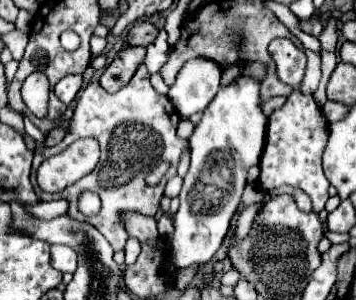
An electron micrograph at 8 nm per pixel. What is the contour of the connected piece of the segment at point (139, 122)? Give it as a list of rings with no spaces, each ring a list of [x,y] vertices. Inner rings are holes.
[[[141,65],[137,69],[137,73],[133,75],[133,79],[129,81],[129,85],[125,85],[121,91],[117,91],[113,95],[107,93],[97,81],[89,83],[77,101],[77,107],[69,121],[69,133],[65,135],[65,139],[59,145],[55,145],[51,149],[37,147],[35,159],[33,159],[33,169],[37,169],[47,157],[61,153],[65,149],[65,145],[71,145],[79,137],[97,139],[99,147],[101,147],[101,159],[99,159],[97,167],[89,175],[79,179],[77,183],[55,193],[55,197],[51,197],[51,199],[61,199],[61,197],[67,199],[71,217],[95,225],[105,235],[105,239],[113,245],[113,249],[121,251],[129,239],[121,215],[129,213],[129,211],[141,211],[141,215],[155,217],[155,213],[159,211],[159,201],[163,197],[165,183],[177,171],[179,155],[187,147],[187,141],[181,141],[175,135],[177,123],[179,123],[179,115],[177,115],[173,103],[169,103],[169,97],[159,95],[151,87],[149,71],[145,65]],[[159,161],[169,161],[169,165],[171,165],[169,173],[157,185],[147,185],[143,175],[147,177],[157,167]],[[83,191],[93,191],[101,197],[101,211],[97,215],[83,215],[79,211],[77,203],[79,203],[79,197]]]

